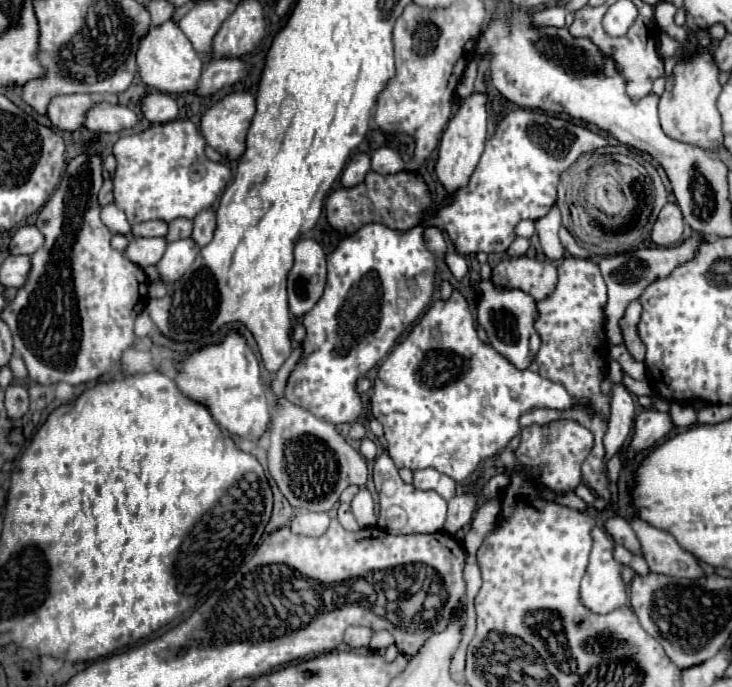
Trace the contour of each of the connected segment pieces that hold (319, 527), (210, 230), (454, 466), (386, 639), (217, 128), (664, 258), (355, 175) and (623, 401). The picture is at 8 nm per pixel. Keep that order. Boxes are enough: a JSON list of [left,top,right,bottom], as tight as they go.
[[291,513,331,537],[193,209,217,247],[371,291,591,483],[371,631,395,649],[201,93,255,159],[599,233,705,343],[341,151,371,187],[603,361,633,461]]

